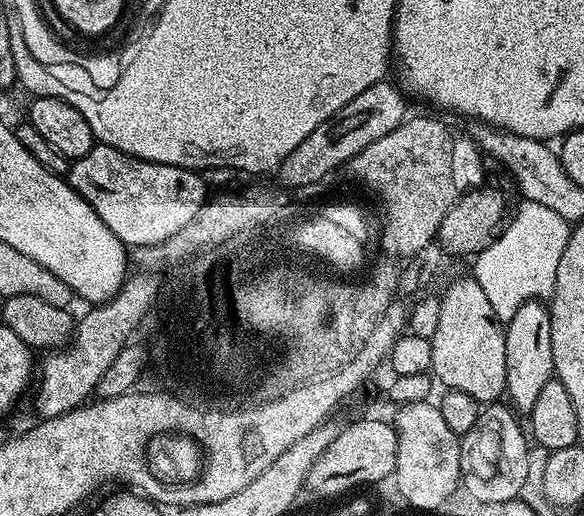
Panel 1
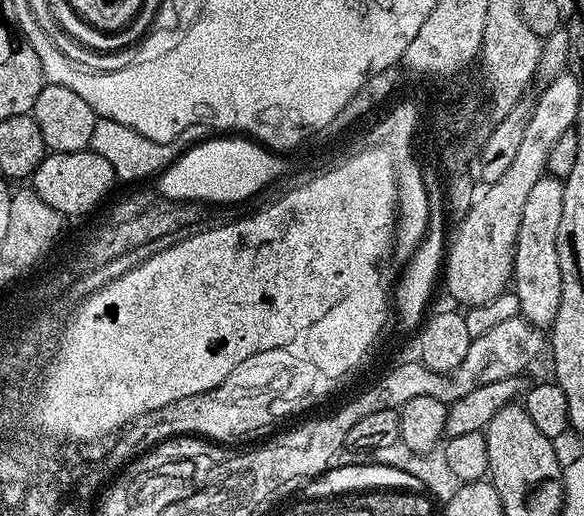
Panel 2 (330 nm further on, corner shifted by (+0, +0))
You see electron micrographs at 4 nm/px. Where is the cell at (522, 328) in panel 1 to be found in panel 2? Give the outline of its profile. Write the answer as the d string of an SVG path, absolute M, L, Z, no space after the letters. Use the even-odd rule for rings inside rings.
M545 174L538 182L534 182L530 195L526 197L526 206L522 210L522 226L518 226L516 253L512 259L511 283L520 303L520 315L541 330L551 325L558 314L558 302L562 298L562 270L558 270L558 225L562 218L563 190L564 181L559 176Z

